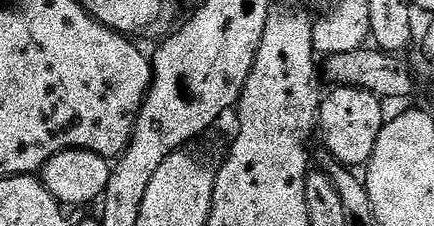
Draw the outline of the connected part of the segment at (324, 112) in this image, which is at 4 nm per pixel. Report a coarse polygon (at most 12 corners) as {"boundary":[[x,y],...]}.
{"boundary":[[332,89],[317,128],[336,163],[368,165],[387,113],[382,97]]}

